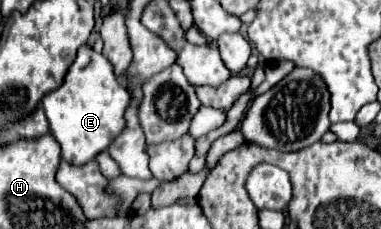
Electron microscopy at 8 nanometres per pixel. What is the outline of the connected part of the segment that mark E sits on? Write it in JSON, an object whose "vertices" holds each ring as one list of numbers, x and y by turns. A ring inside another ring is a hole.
{"vertices":[[82,45,64,77,62,87,42,97,50,133,62,147,62,159,72,165,82,165,92,161,96,153,108,149,108,145,124,129,124,111,128,101,130,95,124,87,120,87,110,61,102,53,92,51,92,47]]}

